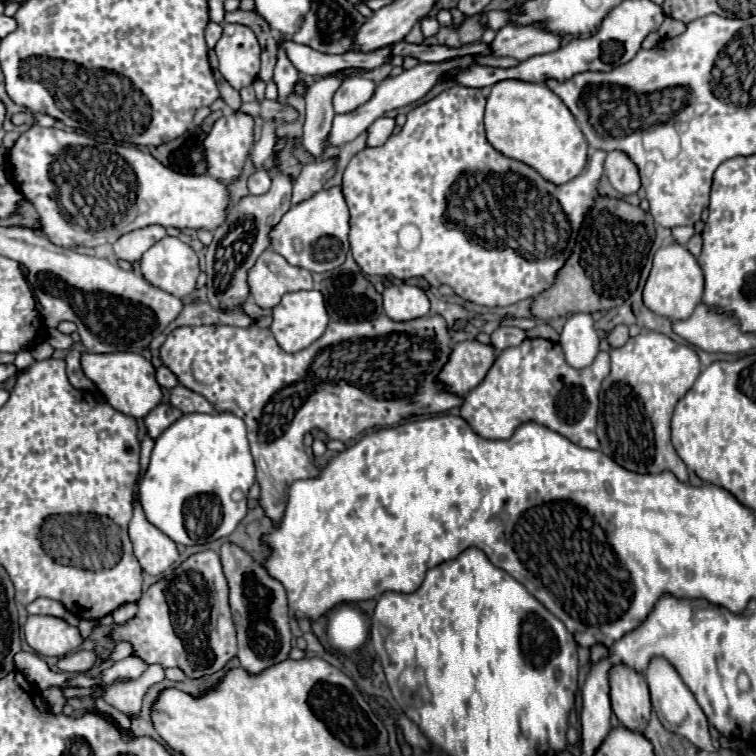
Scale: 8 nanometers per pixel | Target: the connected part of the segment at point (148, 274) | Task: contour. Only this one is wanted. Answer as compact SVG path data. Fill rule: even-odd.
M164 237L158 243L154 243L142 257L140 257L140 275L152 283L154 287L176 295L178 299L186 299L194 289L196 281L200 275L200 263L198 263L198 253L182 243L178 237Z

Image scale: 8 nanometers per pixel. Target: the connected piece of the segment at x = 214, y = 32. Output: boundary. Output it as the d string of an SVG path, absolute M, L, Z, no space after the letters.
M208 23L206 27L206 43L208 43L208 49L214 49L216 41L220 39L222 35L222 27L218 23Z

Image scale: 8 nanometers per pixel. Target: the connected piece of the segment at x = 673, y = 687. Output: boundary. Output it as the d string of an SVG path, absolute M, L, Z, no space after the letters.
M654 657L650 659L650 665L644 673L646 677L646 683L650 687L650 697L652 697L652 707L660 719L660 723L668 729L668 731L674 731L686 739L690 739L696 747L702 747L704 751L712 751L714 745L710 741L710 735L708 735L708 723L706 723L706 715L704 711L698 707L694 695L690 695L688 687L682 683L678 671L674 671L674 667L662 659L662 657Z

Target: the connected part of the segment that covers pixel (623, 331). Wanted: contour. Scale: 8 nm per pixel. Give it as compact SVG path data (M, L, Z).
M626 325L614 327L614 329L610 331L610 335L608 335L610 347L622 347L626 341L628 341L628 327L626 327Z

